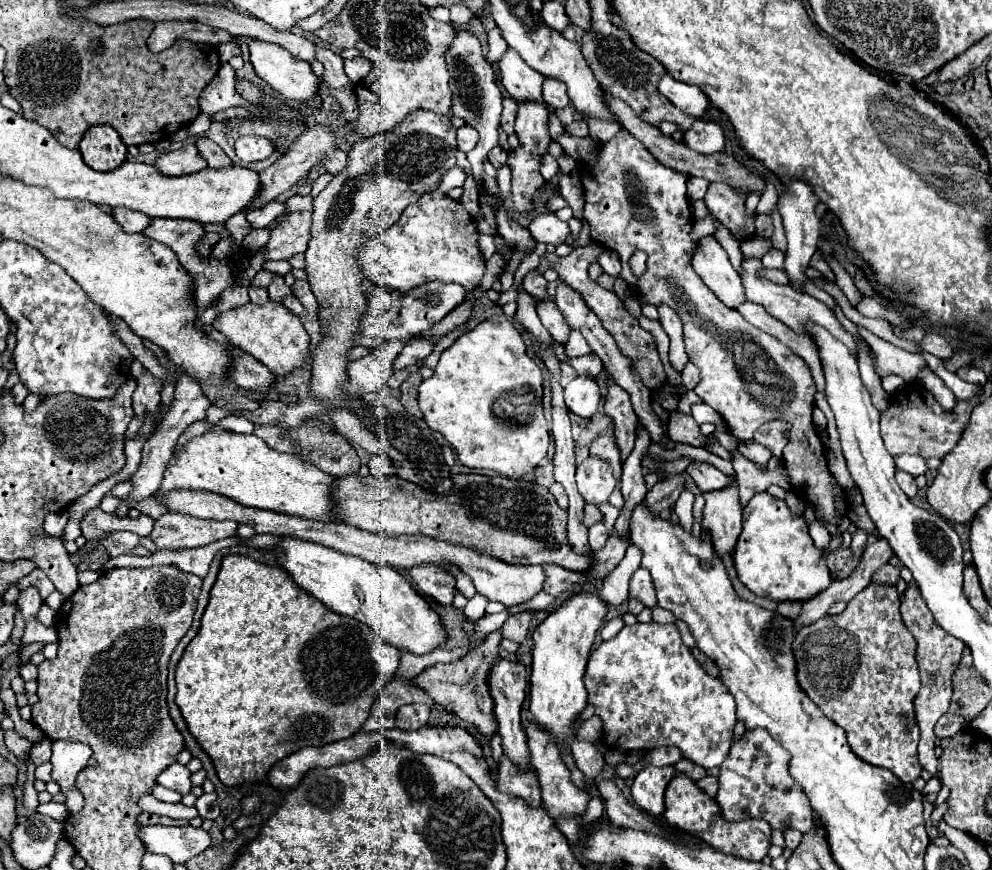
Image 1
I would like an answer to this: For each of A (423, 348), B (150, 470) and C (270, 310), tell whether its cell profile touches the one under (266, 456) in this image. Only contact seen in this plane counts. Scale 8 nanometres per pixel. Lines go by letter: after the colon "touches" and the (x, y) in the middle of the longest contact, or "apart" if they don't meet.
A: apart
B: touches (163, 473)
C: apart

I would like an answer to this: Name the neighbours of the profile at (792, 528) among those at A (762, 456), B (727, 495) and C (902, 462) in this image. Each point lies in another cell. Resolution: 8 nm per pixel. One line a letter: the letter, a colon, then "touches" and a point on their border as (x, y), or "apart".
A: apart
B: touches (741, 529)
C: apart

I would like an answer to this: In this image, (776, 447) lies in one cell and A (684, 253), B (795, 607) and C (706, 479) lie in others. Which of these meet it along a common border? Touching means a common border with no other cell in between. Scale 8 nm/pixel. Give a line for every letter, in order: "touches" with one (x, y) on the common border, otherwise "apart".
A: touches (789, 436)
B: apart
C: apart

